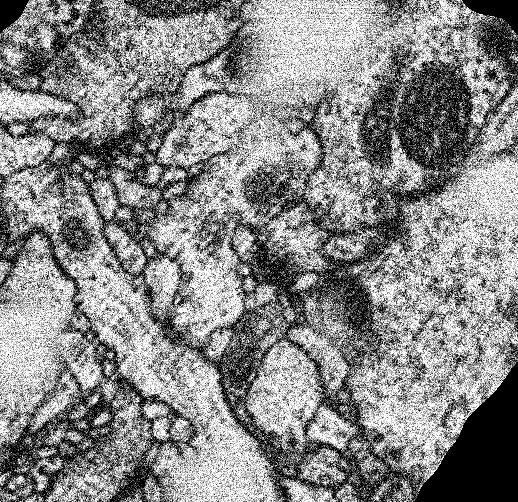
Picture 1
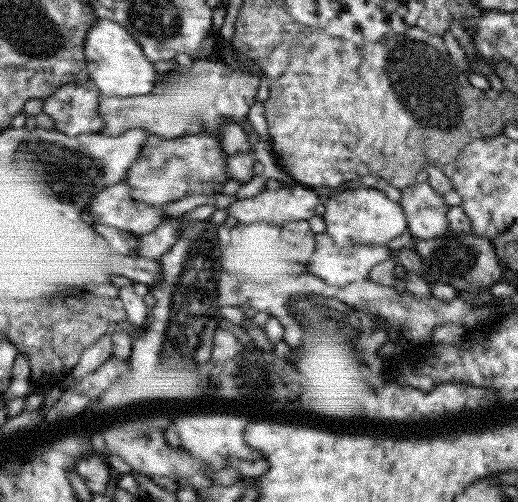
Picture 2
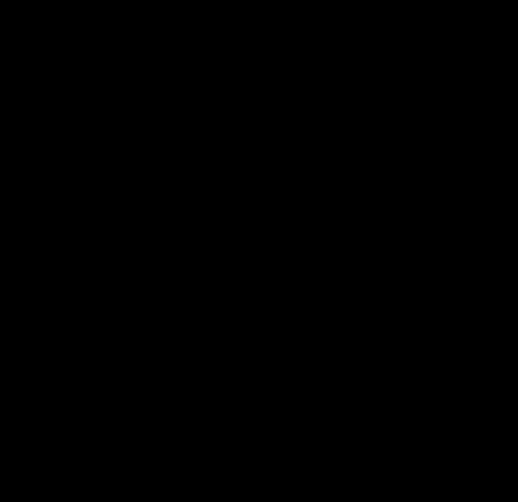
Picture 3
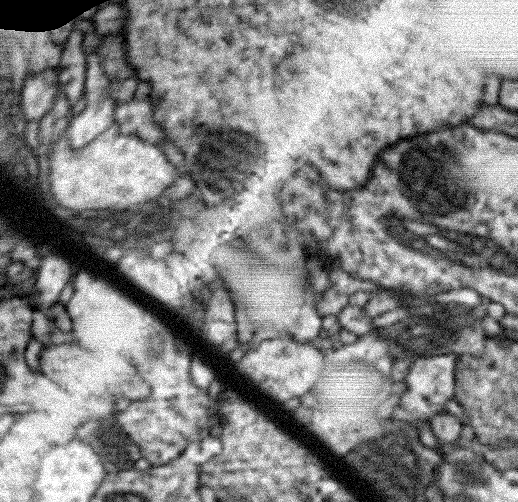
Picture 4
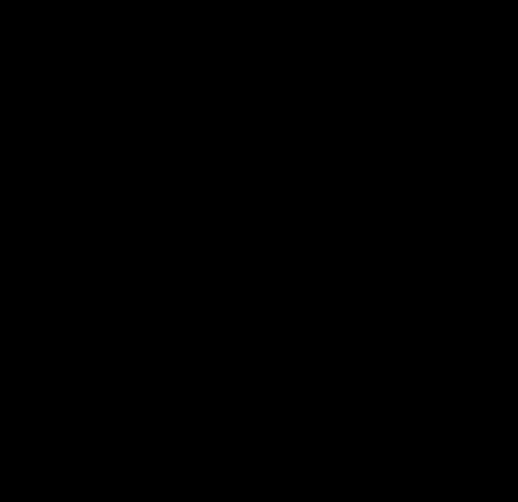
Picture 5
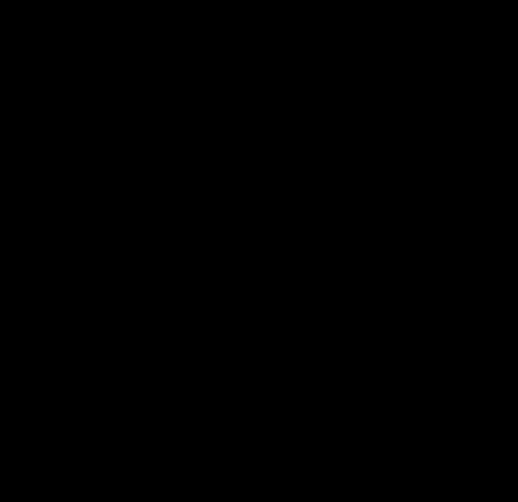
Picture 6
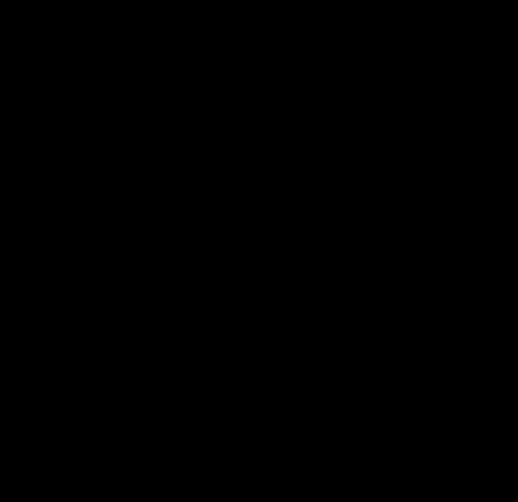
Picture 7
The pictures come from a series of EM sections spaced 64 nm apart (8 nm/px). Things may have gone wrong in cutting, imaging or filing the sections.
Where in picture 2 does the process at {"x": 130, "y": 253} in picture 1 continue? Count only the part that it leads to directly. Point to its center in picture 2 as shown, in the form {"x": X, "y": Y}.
{"x": 242, "y": 166}

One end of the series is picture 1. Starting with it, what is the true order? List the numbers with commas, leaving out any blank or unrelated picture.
1, 4, 2

